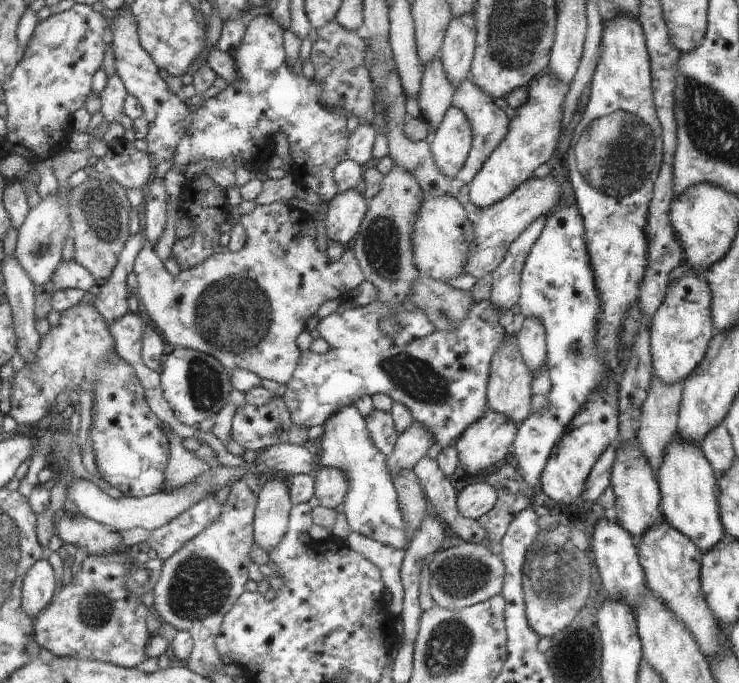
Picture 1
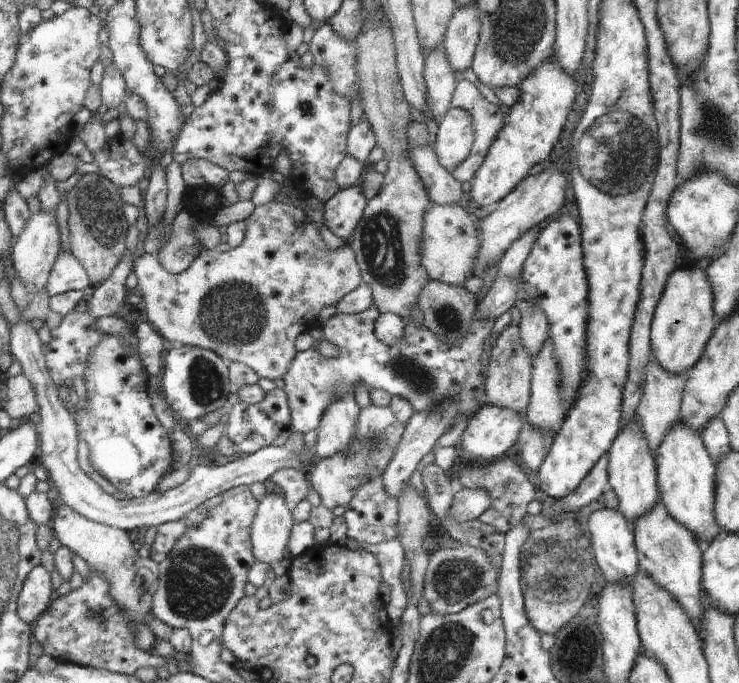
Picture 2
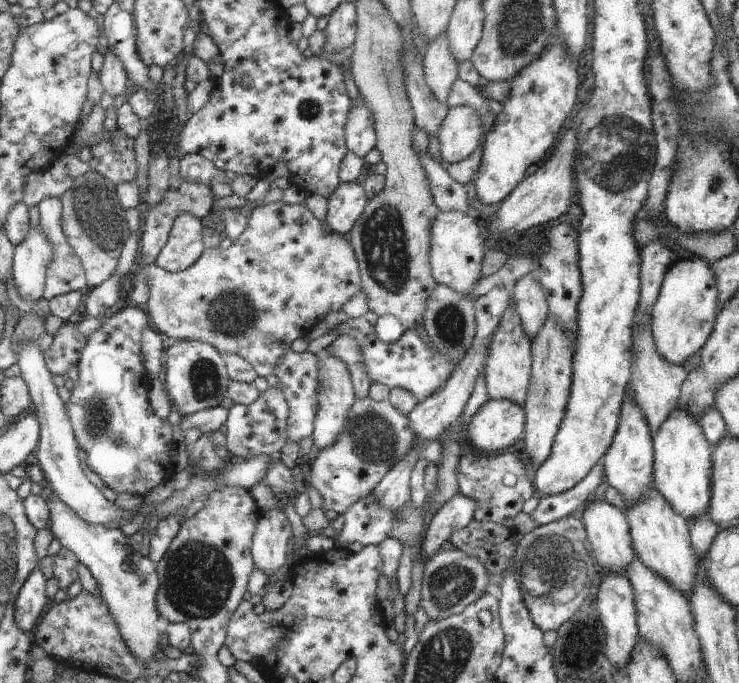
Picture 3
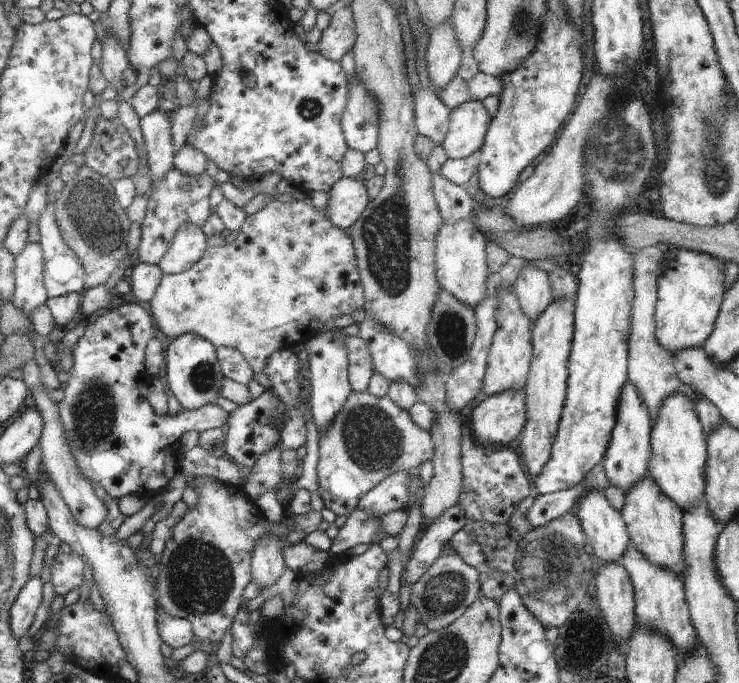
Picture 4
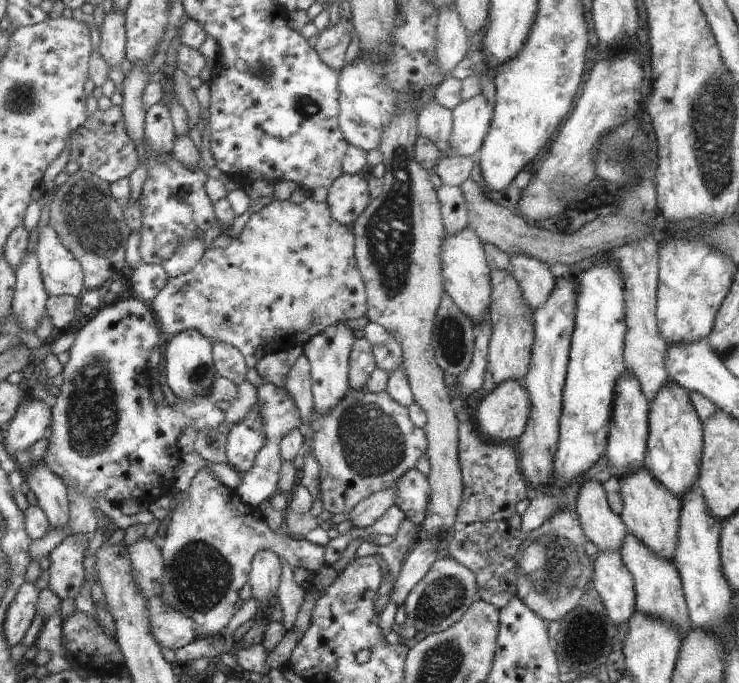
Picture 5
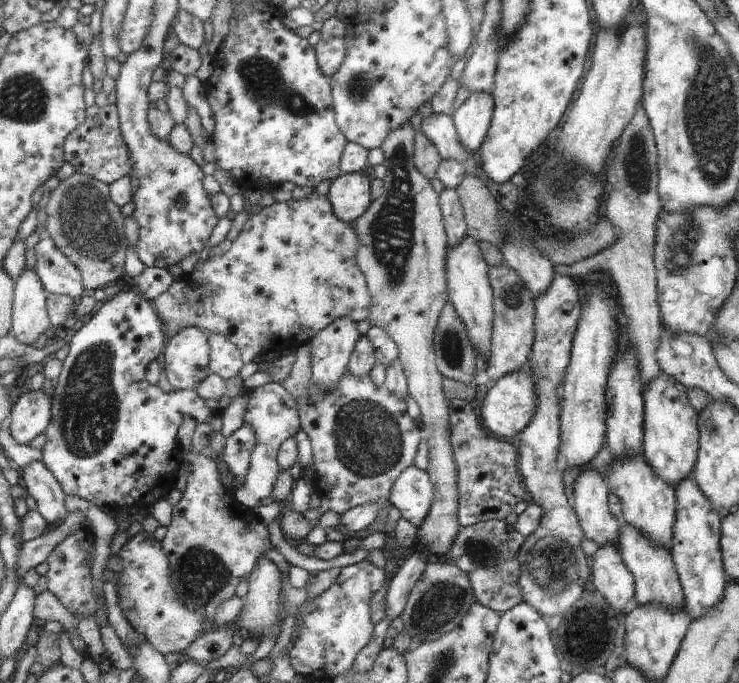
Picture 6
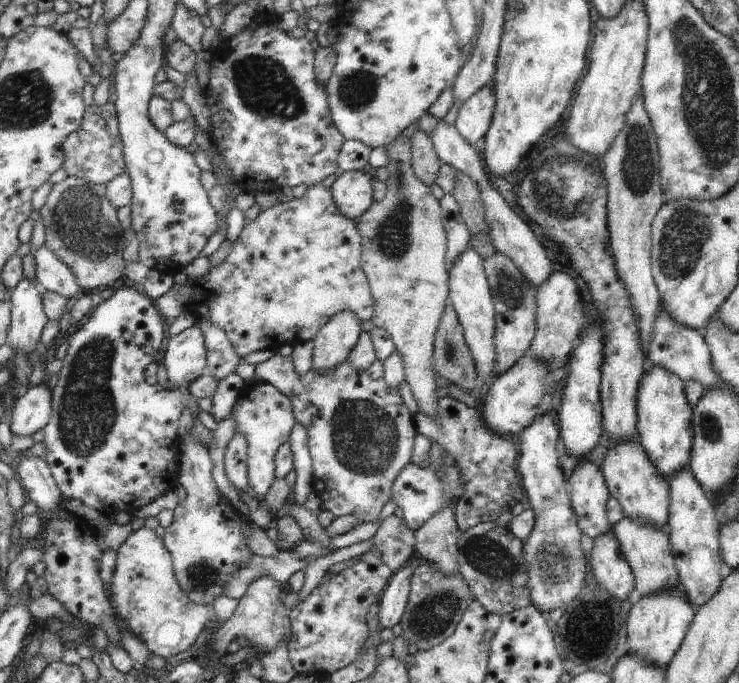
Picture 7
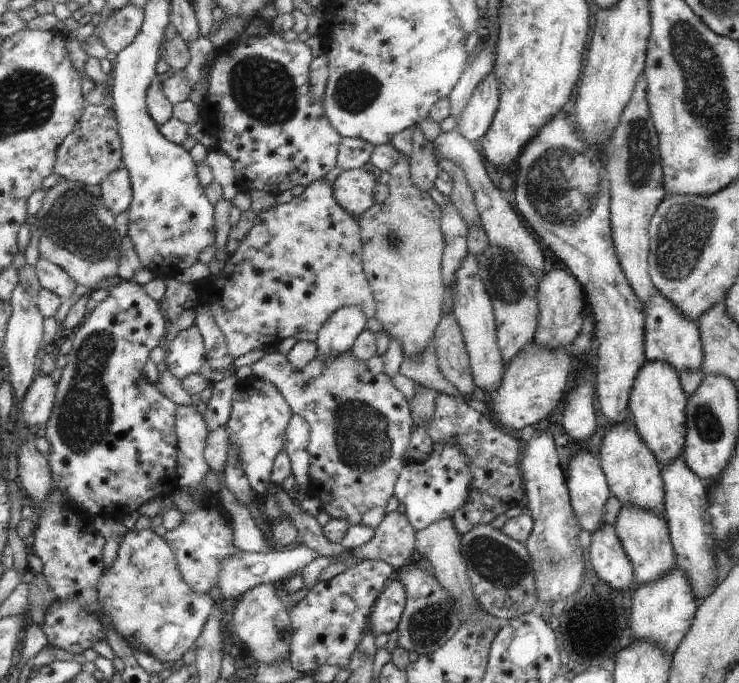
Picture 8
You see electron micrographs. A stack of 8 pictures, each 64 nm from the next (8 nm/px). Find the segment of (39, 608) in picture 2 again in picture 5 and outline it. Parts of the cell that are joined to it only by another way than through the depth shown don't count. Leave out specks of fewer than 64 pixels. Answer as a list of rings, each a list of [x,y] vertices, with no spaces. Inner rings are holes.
[[[26,582],[17,593],[16,599],[10,604],[5,616],[5,638],[11,646],[21,644],[27,630],[33,624],[37,602],[41,596],[41,589],[37,584]]]

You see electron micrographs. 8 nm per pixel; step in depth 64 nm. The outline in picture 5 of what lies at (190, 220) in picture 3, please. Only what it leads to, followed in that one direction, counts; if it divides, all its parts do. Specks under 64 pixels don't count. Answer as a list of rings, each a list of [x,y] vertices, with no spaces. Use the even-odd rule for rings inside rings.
[[[201,238],[185,240],[175,256],[163,264],[163,268],[168,272],[171,278],[179,278],[188,272],[191,272],[201,259],[205,256],[205,242]]]

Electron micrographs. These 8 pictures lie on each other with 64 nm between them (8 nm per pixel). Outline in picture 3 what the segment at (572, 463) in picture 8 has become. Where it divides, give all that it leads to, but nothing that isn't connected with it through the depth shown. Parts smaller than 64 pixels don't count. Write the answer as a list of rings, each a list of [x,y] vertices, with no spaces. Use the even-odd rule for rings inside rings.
[[[592,499],[585,505],[581,518],[585,525],[587,541],[591,544],[591,555],[599,569],[606,572],[624,572],[629,562],[635,558],[635,553],[623,511],[617,510],[603,500]]]

